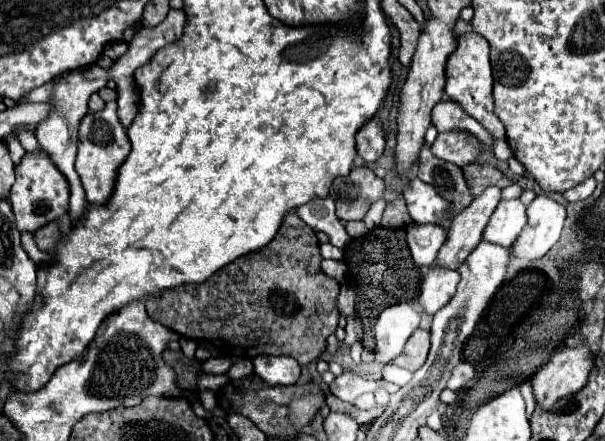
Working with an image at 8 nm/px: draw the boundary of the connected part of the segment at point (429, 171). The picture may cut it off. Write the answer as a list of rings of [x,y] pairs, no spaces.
[[[424,144],[420,150],[418,178],[440,192],[440,196],[448,198],[456,206],[456,212],[464,210],[472,202],[472,194],[464,182],[462,168],[436,158],[430,150],[430,144]]]

